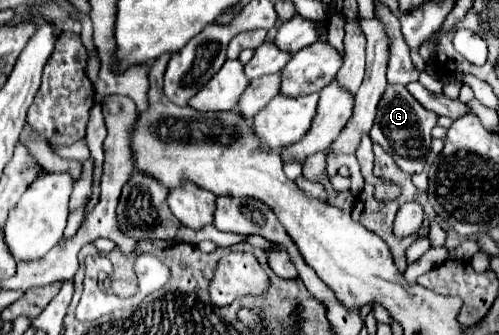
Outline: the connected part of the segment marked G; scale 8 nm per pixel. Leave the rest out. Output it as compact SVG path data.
M388 85L384 97L378 103L378 115L376 115L374 127L370 131L370 139L374 143L382 145L382 149L386 149L386 153L390 153L394 157L394 161L398 163L398 167L402 171L414 175L424 169L426 155L430 153L430 141L432 141L430 131L436 125L436 119L438 119L438 115L422 109L422 105L418 105L418 101L414 101L414 97L410 97L406 87Z

